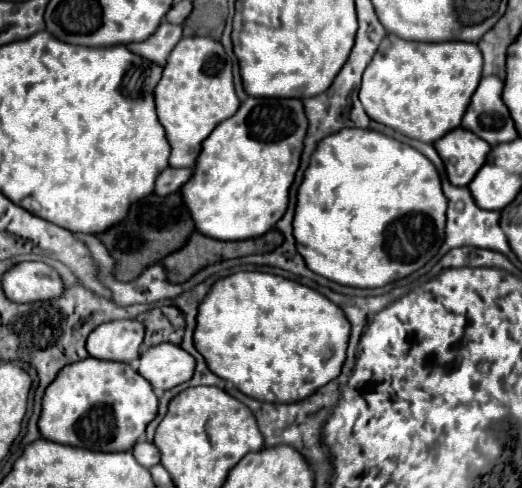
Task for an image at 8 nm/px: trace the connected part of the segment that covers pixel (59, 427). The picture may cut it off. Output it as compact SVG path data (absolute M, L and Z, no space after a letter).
M86 358L62 368L56 380L46 388L38 428L44 438L58 444L100 452L132 450L156 414L158 398L150 382L130 364Z

